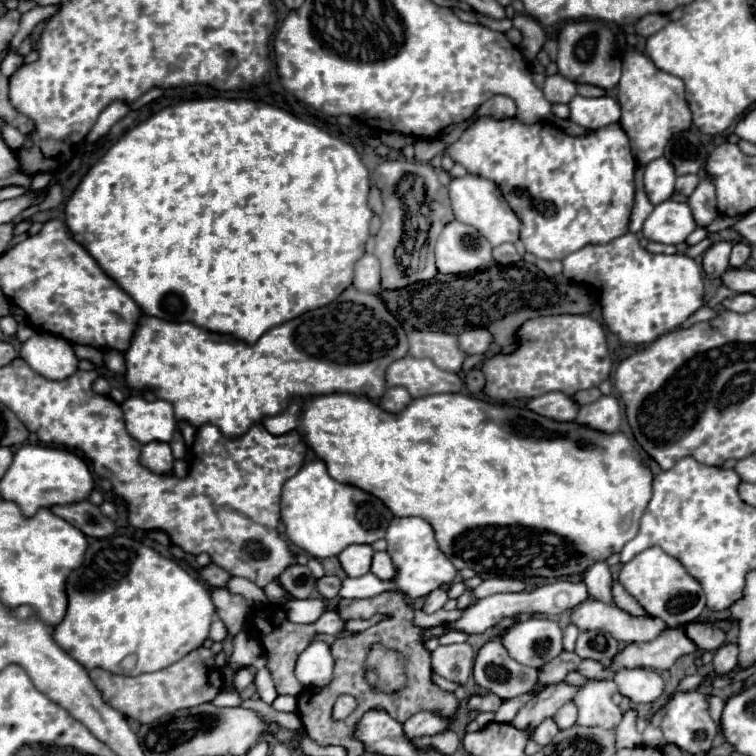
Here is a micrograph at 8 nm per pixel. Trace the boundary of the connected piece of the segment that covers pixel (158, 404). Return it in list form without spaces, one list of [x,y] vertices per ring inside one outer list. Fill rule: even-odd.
[[[130,396],[122,402],[126,430],[140,444],[148,444],[154,440],[170,442],[176,430],[176,418],[172,404],[166,400],[148,402],[140,396]]]

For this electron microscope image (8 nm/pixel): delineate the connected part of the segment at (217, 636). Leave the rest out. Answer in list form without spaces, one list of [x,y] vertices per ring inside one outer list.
[[[215,621],[211,624],[209,638],[214,642],[223,642],[227,637],[227,629],[222,621]]]

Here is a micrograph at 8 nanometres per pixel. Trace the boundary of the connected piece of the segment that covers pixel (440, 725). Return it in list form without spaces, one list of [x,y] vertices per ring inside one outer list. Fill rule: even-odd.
[[[418,712],[404,722],[404,734],[408,738],[440,734],[440,732],[446,730],[448,722],[450,722],[448,718],[442,718],[436,712]]]

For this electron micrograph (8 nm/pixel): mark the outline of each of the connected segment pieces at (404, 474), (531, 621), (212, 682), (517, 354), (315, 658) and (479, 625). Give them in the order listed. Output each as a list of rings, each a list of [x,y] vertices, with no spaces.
[[[324,394],[324,396],[310,396],[310,398],[294,398],[290,406],[276,416],[268,416],[262,420],[264,428],[272,436],[282,436],[288,432],[298,432],[306,446],[314,450],[314,454],[328,464],[328,472],[334,480],[340,480],[342,484],[356,484],[356,488],[364,488],[364,492],[372,492],[372,496],[384,500],[394,516],[420,516],[432,524],[438,548],[452,560],[452,564],[462,568],[472,568],[478,574],[488,576],[508,576],[508,578],[532,578],[532,576],[544,576],[544,578],[558,578],[558,576],[578,576],[588,564],[594,560],[606,560],[610,554],[620,552],[622,546],[632,540],[638,532],[640,516],[644,514],[644,508],[648,506],[652,498],[652,478],[650,470],[638,460],[632,442],[622,432],[614,434],[602,434],[598,430],[590,430],[586,426],[580,426],[576,422],[552,422],[550,418],[538,416],[528,408],[514,408],[502,404],[490,404],[466,394],[434,394],[424,396],[420,400],[412,400],[402,412],[384,412],[378,402],[356,396],[356,394]]]
[[[528,618],[504,634],[504,646],[516,662],[540,668],[564,650],[562,630],[552,620]]]
[[[204,646],[192,650],[188,656],[180,658],[178,662],[174,662],[172,666],[168,666],[164,670],[140,674],[134,678],[110,674],[100,668],[90,670],[88,674],[90,674],[92,682],[98,686],[98,690],[102,692],[104,700],[112,708],[120,710],[124,716],[136,720],[138,724],[150,724],[150,722],[156,722],[160,716],[168,716],[176,710],[194,708],[198,704],[210,702],[220,694],[220,690],[224,686],[222,672],[214,664],[214,652]]]
[[[538,316],[526,320],[514,336],[518,340],[514,352],[494,354],[480,366],[486,378],[482,394],[492,400],[536,398],[554,390],[574,396],[578,390],[600,386],[610,376],[612,358],[608,354],[604,330],[590,316]]]
[[[314,640],[296,660],[296,678],[304,686],[326,686],[332,680],[334,660],[330,646],[322,640]]]
[[[558,580],[554,584],[546,584],[546,586],[540,586],[540,588],[530,590],[530,592],[518,592],[518,594],[506,592],[506,594],[494,594],[494,596],[488,596],[484,600],[478,600],[464,612],[464,616],[460,620],[452,622],[452,626],[458,630],[464,630],[464,632],[470,632],[470,634],[480,634],[480,632],[492,628],[502,618],[522,616],[522,614],[562,614],[562,612],[572,610],[574,606],[584,602],[586,598],[588,598],[588,592],[586,592],[586,586],[582,582]]]

